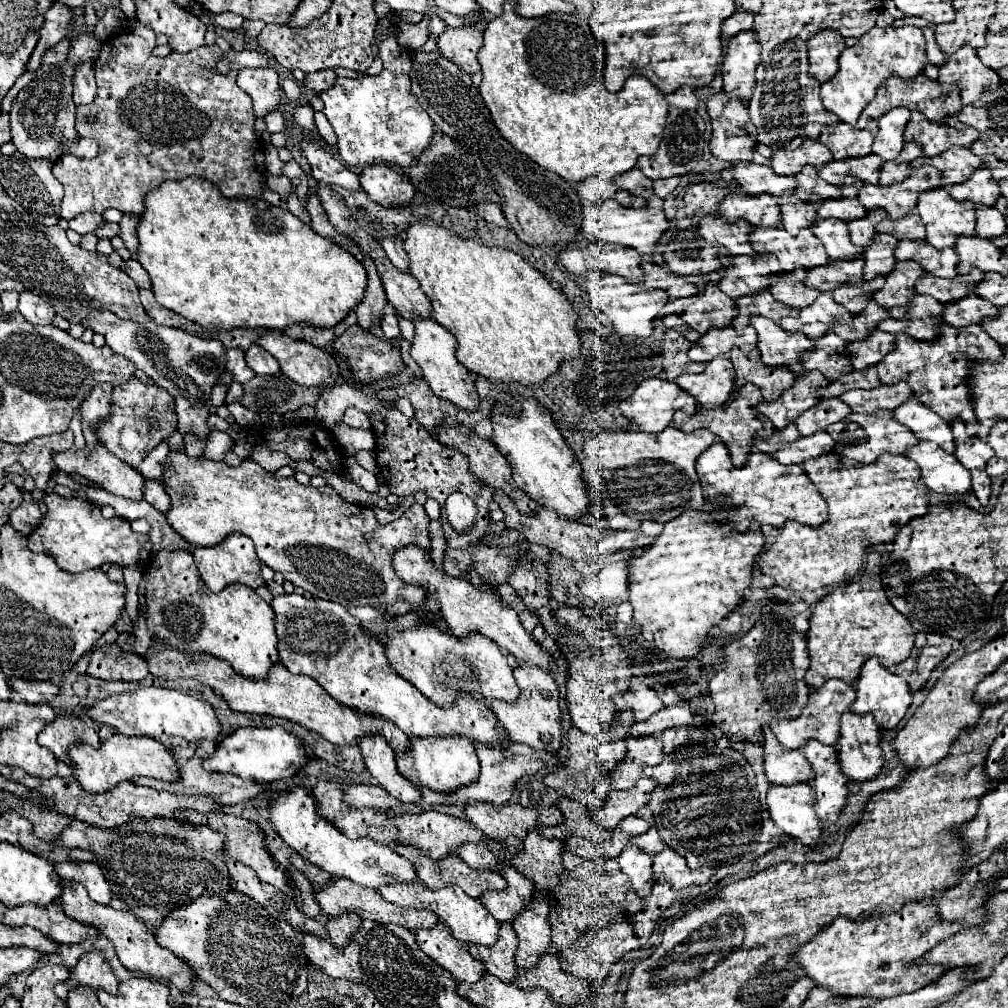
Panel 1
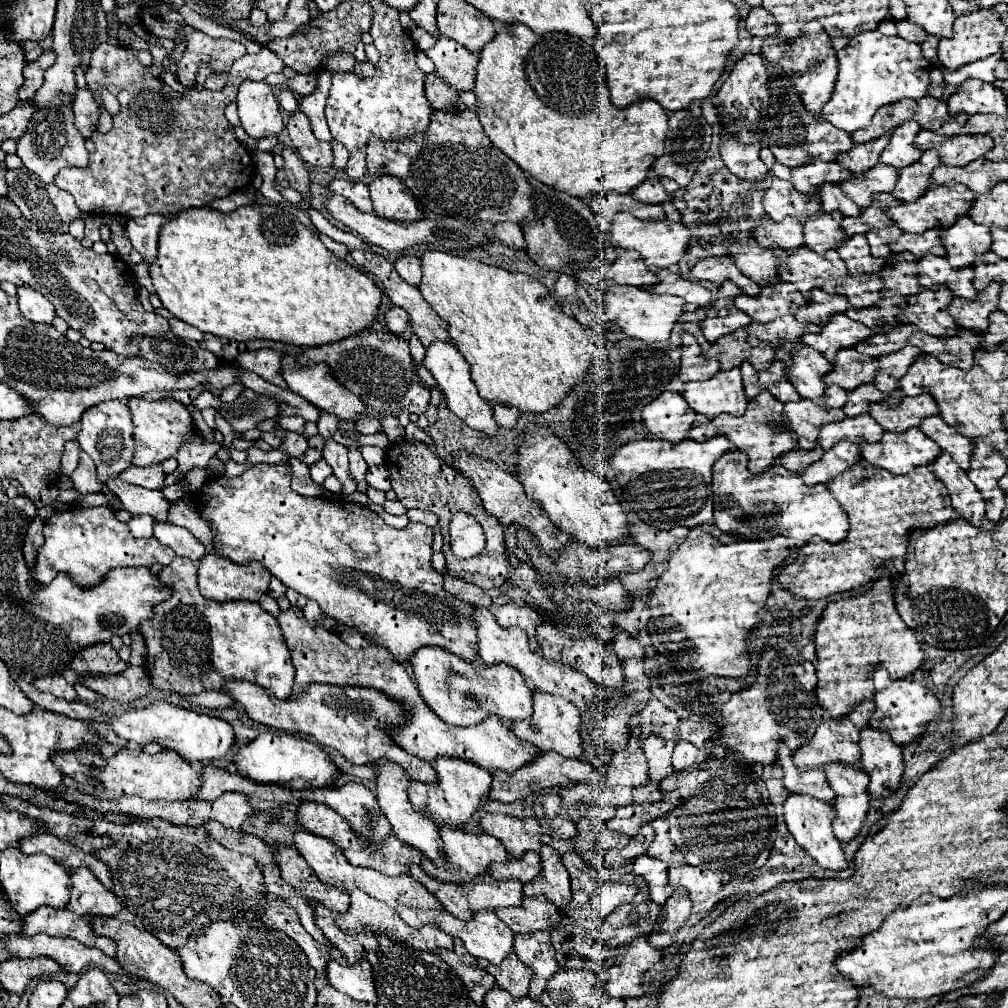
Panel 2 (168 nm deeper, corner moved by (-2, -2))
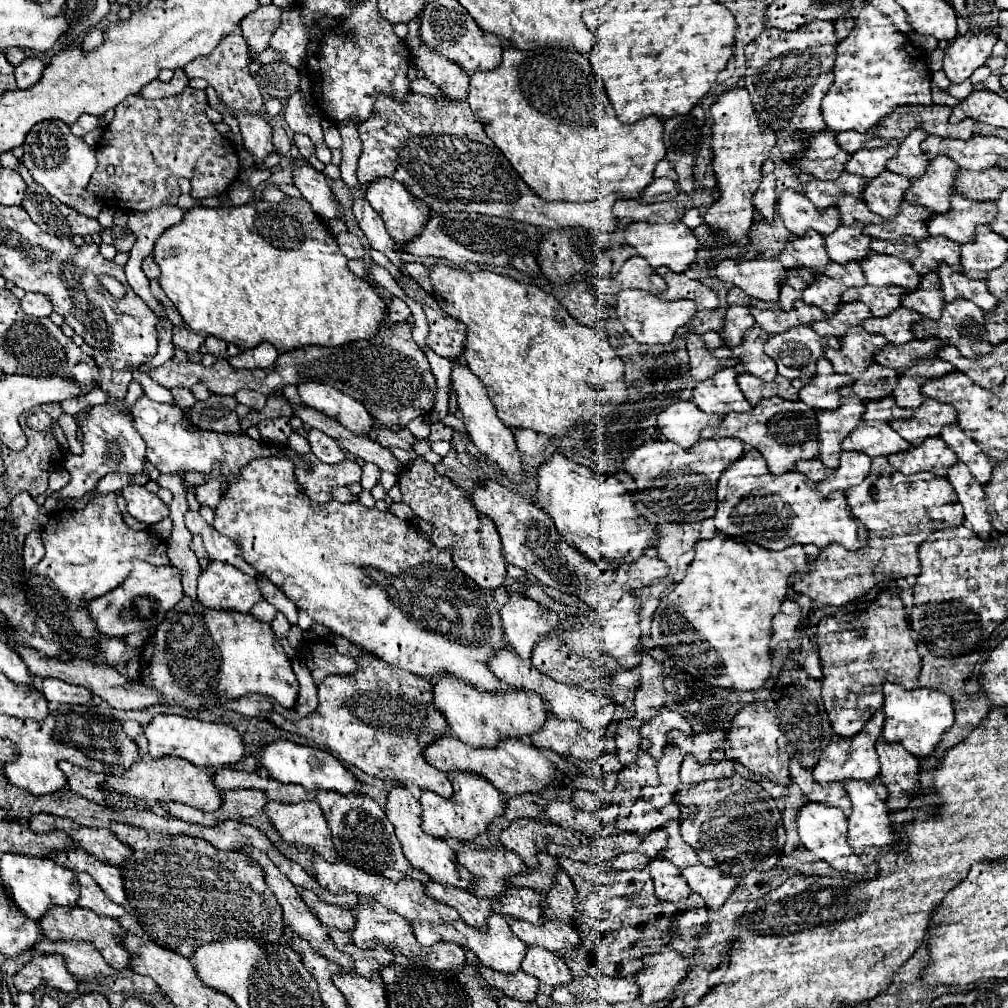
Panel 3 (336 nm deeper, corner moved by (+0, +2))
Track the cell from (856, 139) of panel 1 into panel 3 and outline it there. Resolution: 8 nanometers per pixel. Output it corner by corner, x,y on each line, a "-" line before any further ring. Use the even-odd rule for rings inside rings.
892,140
884,148
858,150
848,160
846,172
852,172
852,174
864,176
864,178
874,178
886,170
886,160
896,156
896,150
898,150
898,140

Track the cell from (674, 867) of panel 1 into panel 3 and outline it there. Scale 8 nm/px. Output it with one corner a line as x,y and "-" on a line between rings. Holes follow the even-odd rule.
696,864
680,869
680,878
690,884
690,890
700,894
706,902
706,908
720,908
738,886
740,878
730,876
718,868
708,868
704,864

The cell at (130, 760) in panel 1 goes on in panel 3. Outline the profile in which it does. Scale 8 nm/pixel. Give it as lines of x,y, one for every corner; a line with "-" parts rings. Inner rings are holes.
144,756
136,764
132,764
130,770
126,770
118,776
110,776
106,780
106,784
114,792
130,794
148,804
156,804
162,800
174,800
174,802
182,802
182,804
188,804
188,806
204,810
204,812
212,812
212,810
220,808
220,804
222,804
220,790
214,786
212,778
198,766
194,766
182,758
174,758
174,756
164,756
162,760

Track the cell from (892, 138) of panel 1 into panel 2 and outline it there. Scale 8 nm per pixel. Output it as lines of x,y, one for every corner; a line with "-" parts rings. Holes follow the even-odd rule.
908,120
908,124
902,124
892,132
892,140
888,148
882,152
880,162
894,166
894,168
906,168
920,160
922,152
914,146
914,138
920,132
920,126
914,120

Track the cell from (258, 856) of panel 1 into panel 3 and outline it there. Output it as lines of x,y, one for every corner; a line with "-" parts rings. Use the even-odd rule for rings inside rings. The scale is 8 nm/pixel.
244,848
244,852
252,858
252,860
256,860
262,868
264,868
264,872
266,872
266,886
274,892
274,896
278,898
278,904
282,906
282,912
284,912
284,924
292,930
292,932
296,932
298,936
302,936
302,938
306,938
308,942
310,942
310,946
316,950
316,952
320,952
322,956
326,956
328,960
332,960
332,962
336,962
336,964
340,964
342,968
344,968
344,972
350,972
352,970
352,960
350,960
350,956
348,954
344,954
344,952
340,952
336,946
334,946
334,942
330,940
330,936
328,936
328,932
324,930
324,926
320,924
320,920
308,910
308,906
302,902
302,898
298,896
298,892
296,892
296,886
268,860
268,856
264,854
264,852
258,852
258,850
254,850
254,848

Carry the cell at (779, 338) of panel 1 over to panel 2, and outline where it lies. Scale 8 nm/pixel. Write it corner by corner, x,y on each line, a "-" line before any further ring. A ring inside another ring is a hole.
800,344
800,348
788,348
788,352
792,352
792,366
786,368
790,382
802,398
816,400
820,404
826,390
822,376
828,374
834,366
820,352
806,344

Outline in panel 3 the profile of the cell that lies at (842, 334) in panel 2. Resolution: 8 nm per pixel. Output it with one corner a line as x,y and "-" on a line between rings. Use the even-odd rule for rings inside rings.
850,326
840,338
840,348
828,348
824,356
834,364
834,372
852,374
854,378
872,362
872,354
886,346
886,340
878,334
868,334
862,326

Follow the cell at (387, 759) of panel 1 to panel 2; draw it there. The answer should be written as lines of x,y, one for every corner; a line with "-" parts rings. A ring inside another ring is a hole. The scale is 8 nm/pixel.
378,764
378,804
384,812
384,816
388,818
394,834
398,840
402,840
404,844
416,848
418,852
422,852
424,858
428,858
430,862
434,862
436,866
444,864
444,852
442,852
442,840
440,840
440,832
438,826
432,824
432,820
428,820
428,816
420,816
420,812
416,812
408,800
408,786
410,780
406,776
406,772
398,766
398,764

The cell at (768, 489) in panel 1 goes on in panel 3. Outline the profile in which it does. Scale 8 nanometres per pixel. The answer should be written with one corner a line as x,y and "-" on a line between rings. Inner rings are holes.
748,450
744,452
742,460
734,460
734,464
730,464
726,472
722,472
716,492
718,492
718,510
714,516
714,524
718,532
734,536
736,540
742,542
754,542
768,550
784,550
792,544
816,544
818,548
824,548
830,542
836,542
846,550
858,550
868,540
866,528
854,518
842,492
820,496
814,482
800,472
784,472
780,476
774,476
768,472
768,466
764,464
758,450

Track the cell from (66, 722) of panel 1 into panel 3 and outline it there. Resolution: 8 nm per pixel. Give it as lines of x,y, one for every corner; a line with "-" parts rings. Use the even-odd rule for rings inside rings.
60,762
58,766
66,774
68,786
74,792
78,792
80,796
84,796
84,798
88,798
88,800
92,800
96,804
104,804
104,790
102,790
102,784
106,780
104,774
78,768
78,766
70,764
70,762

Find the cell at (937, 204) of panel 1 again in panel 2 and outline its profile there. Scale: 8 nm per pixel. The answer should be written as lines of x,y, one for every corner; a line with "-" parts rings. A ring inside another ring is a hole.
962,216
952,228
938,228
938,232
948,250
946,258
954,270
978,264
992,246
990,228
976,224
968,216

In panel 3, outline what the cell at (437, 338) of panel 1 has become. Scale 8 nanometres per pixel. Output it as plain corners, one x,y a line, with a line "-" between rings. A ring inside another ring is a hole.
458,360
452,362
452,374
450,376
452,376
452,390
456,392
456,398
458,398
458,410
462,412
462,422
466,424
468,436
472,438
472,442
478,446
478,450
482,454
486,454
486,458
494,460
512,482
522,482
524,472
522,472
520,452
518,452
518,448
514,444
514,434
496,416
496,410
494,410
494,406
492,406
492,402
490,402
490,398
486,394
484,384
478,380
478,376
474,376
470,372
468,366
464,366

